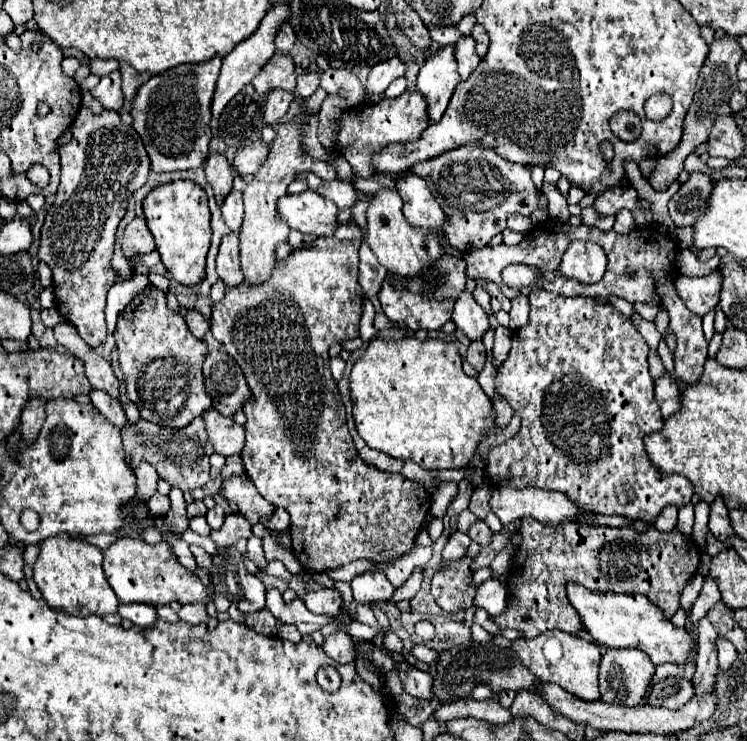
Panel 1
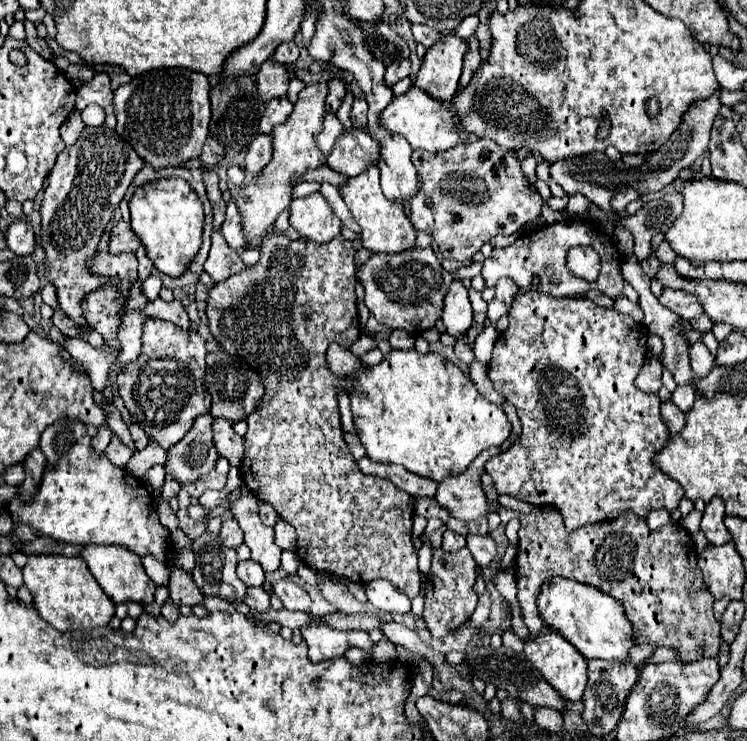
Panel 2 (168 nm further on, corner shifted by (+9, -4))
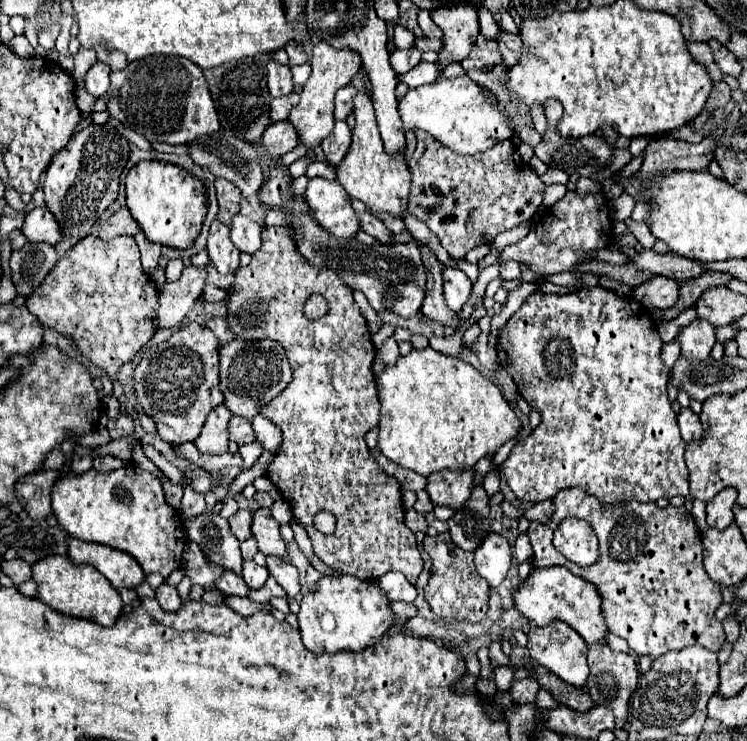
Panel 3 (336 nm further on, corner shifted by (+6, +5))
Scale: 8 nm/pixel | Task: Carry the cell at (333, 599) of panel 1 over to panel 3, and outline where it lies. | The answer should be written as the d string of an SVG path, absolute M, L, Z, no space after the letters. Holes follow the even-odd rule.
M268 557L268 571L276 579L276 583L288 593L288 597L296 597L300 593L300 575L294 565L280 557Z

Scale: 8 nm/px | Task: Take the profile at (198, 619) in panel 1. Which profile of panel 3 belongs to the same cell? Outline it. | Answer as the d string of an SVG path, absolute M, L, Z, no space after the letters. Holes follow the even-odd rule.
M162 583L162 585L156 589L156 599L158 599L158 603L160 603L160 607L162 607L164 611L178 611L180 605L182 605L182 599L178 597L176 587L166 585L166 583Z

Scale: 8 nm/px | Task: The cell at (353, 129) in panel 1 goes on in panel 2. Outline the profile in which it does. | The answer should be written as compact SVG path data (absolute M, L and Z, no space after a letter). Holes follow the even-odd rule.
M411 88L409 92L395 96L391 104L381 112L381 120L389 132L401 134L413 148L425 148L429 152L445 152L457 144L467 144L471 140L469 132L457 132L461 120L455 112L453 102L439 102L427 96L427 92L421 88Z

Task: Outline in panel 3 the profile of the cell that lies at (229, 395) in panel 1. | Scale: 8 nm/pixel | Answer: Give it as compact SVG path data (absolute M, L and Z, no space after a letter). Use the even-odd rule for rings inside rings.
M234 339L220 347L220 391L224 405L240 417L254 419L260 407L280 395L292 379L292 369L284 355L284 349L274 341L242 341Z

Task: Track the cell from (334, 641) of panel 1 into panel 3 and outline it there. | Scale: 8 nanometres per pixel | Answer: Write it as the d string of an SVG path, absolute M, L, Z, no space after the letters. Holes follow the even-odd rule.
M352 575L322 577L316 583L316 591L308 593L300 603L298 613L300 633L304 647L314 655L346 651L364 651L374 645L390 625L394 625L394 615L390 613L388 599L374 583L358 581Z

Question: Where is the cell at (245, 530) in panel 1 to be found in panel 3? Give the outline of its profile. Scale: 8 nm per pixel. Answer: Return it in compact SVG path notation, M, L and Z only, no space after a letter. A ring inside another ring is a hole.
M238 509L230 519L230 529L232 533L240 539L240 541L246 541L250 537L250 525L252 525L252 513L250 511L242 511Z

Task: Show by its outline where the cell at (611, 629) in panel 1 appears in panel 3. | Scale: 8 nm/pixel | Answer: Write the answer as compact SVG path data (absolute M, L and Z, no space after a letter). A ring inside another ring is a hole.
M544 567L538 571L534 569L514 593L514 603L516 609L532 619L538 627L544 627L558 619L568 623L588 645L606 645L608 627L602 619L602 597L598 595L598 587L594 587L594 583L590 581L582 581L566 567Z

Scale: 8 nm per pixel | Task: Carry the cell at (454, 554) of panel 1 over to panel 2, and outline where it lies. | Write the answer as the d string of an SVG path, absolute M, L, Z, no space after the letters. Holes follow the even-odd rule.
M445 530L445 534L443 534L443 550L445 552L457 552L463 546L465 546L465 538L459 532Z

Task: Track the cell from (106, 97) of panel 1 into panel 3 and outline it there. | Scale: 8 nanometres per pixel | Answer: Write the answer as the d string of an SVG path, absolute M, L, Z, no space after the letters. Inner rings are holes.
M98 61L86 75L86 89L94 97L104 97L108 87L110 87L110 67Z

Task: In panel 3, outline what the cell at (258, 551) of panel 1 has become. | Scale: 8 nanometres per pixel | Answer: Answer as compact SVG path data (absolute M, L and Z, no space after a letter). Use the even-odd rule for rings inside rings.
M244 561L244 571L242 571L242 577L246 581L246 585L250 589L258 589L264 585L264 581L268 579L268 569L266 567L260 567L256 565L254 561Z

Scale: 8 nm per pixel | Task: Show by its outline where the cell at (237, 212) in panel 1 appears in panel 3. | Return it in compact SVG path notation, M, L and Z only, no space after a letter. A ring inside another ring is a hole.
M242 213L234 215L230 225L230 237L240 251L254 253L260 247L260 233L262 233L262 227L256 221L252 221Z

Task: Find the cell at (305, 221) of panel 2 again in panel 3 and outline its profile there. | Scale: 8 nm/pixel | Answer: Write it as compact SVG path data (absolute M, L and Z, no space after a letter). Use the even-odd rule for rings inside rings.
M310 179L306 203L318 225L336 237L350 239L360 229L358 217L350 205L350 197L338 181Z

